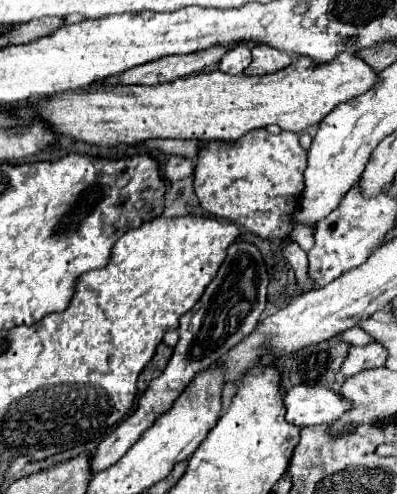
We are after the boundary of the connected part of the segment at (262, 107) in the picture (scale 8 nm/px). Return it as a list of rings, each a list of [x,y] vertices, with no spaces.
[[[349,48],[333,64],[295,60],[283,72],[259,78],[211,70],[157,88],[93,84],[79,92],[65,92],[65,96],[43,98],[37,104],[21,108],[17,114],[21,118],[41,116],[61,136],[73,136],[97,146],[139,144],[153,138],[239,140],[243,134],[269,124],[277,124],[281,130],[303,132],[319,124],[337,104],[369,90],[375,78],[377,74]]]

